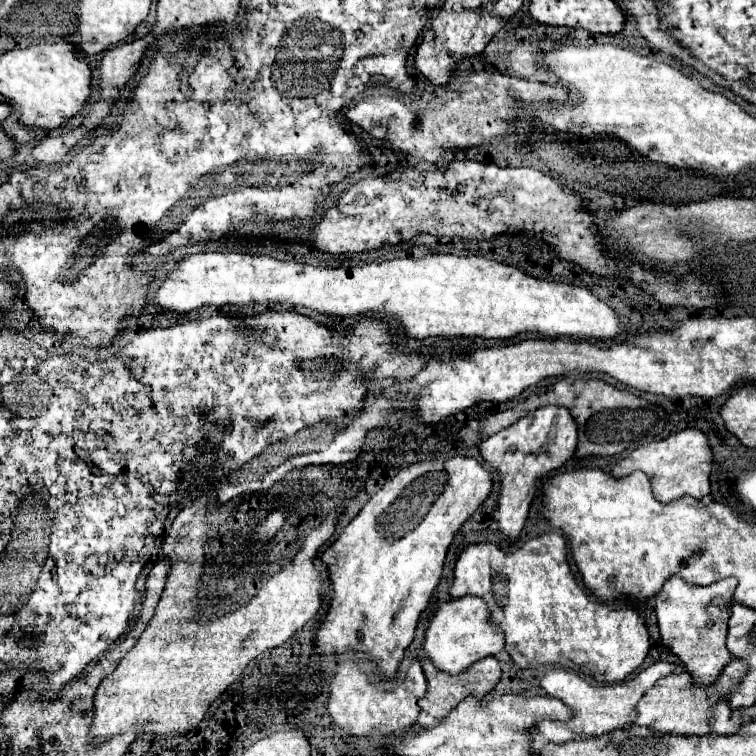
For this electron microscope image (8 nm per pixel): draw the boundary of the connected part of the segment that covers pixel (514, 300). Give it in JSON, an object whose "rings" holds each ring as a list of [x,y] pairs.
{"rings":[[[194,254],[182,258],[164,280],[154,302],[160,308],[174,312],[192,312],[200,306],[224,306],[224,304],[268,304],[270,308],[282,308],[288,304],[306,306],[328,316],[356,316],[362,312],[388,312],[400,320],[410,338],[428,336],[482,336],[482,338],[514,338],[518,334],[536,334],[546,338],[596,338],[608,340],[622,332],[618,316],[586,288],[548,282],[532,278],[514,266],[498,264],[494,260],[476,256],[452,256],[452,254],[428,254],[424,258],[396,258],[378,264],[352,266],[352,268],[314,268],[310,264],[294,260],[276,260],[272,256],[250,254]]]}

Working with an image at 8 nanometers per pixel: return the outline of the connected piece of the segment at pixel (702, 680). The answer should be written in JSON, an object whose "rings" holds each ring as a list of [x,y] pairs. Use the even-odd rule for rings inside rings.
{"rings":[[[670,578],[658,592],[656,614],[662,642],[684,662],[688,674],[696,680],[696,684],[714,684],[724,666],[732,660],[732,654],[726,648],[726,632],[728,632],[728,610],[732,606],[732,596],[736,590],[736,578],[724,578],[714,582],[712,586],[696,588],[686,584],[680,578]]]}

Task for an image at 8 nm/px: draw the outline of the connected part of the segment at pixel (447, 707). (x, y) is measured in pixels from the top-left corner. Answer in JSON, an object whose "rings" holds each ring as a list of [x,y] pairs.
{"rings":[[[494,656],[484,658],[484,660],[476,662],[476,664],[472,664],[466,672],[462,672],[458,676],[450,676],[450,674],[444,674],[444,672],[436,670],[428,658],[422,660],[422,670],[424,670],[426,680],[428,680],[428,690],[426,690],[424,698],[418,700],[418,706],[424,712],[428,712],[430,716],[438,718],[438,720],[446,718],[466,696],[476,696],[478,700],[482,700],[488,692],[494,690],[494,686],[500,680],[500,664],[498,664],[498,660]]]}

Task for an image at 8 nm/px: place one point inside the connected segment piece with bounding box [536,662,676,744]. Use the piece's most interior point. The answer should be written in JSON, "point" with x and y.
{"point":[603,708]}

